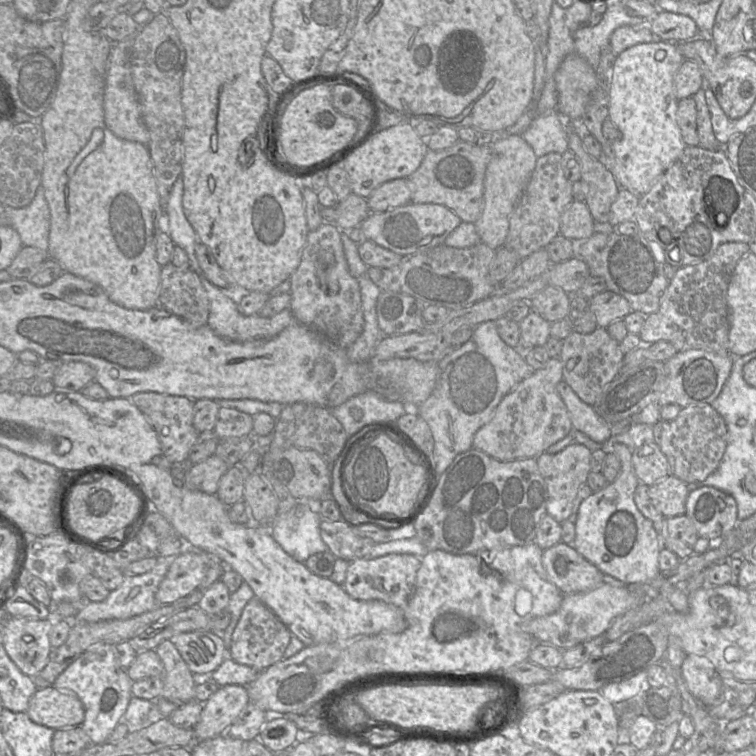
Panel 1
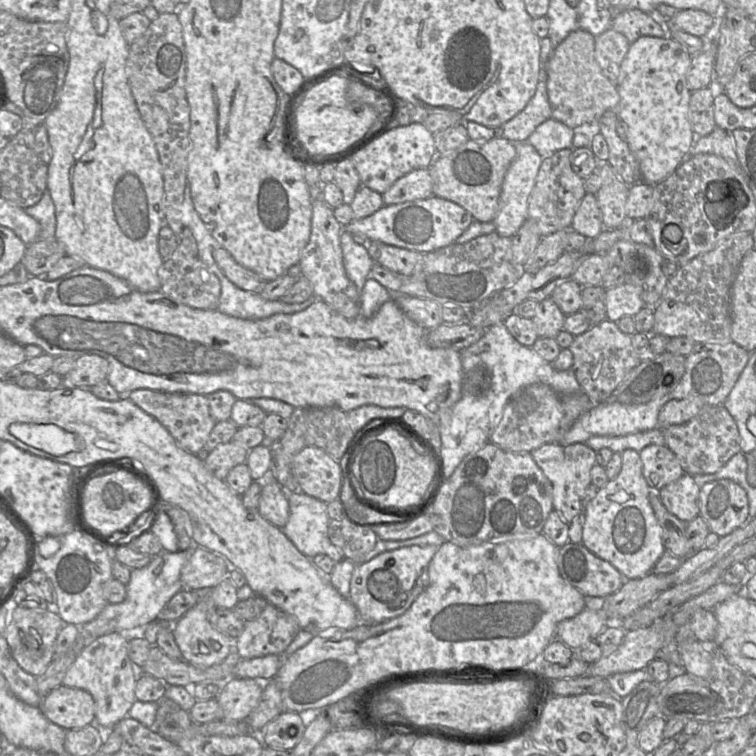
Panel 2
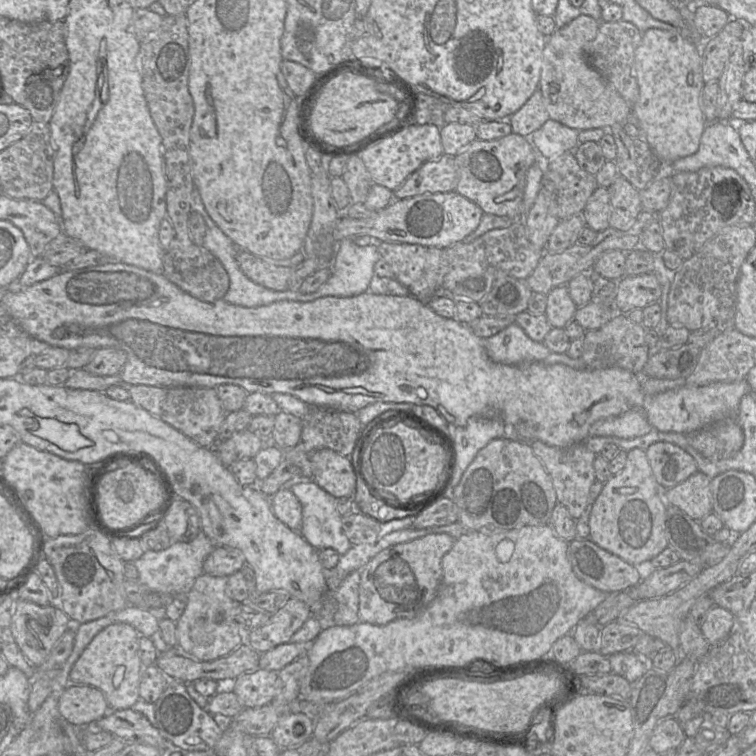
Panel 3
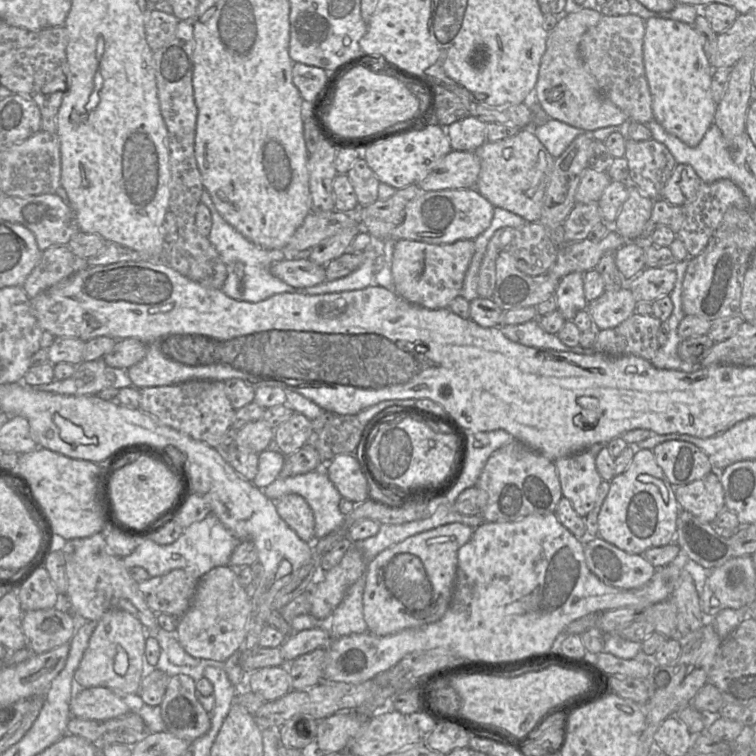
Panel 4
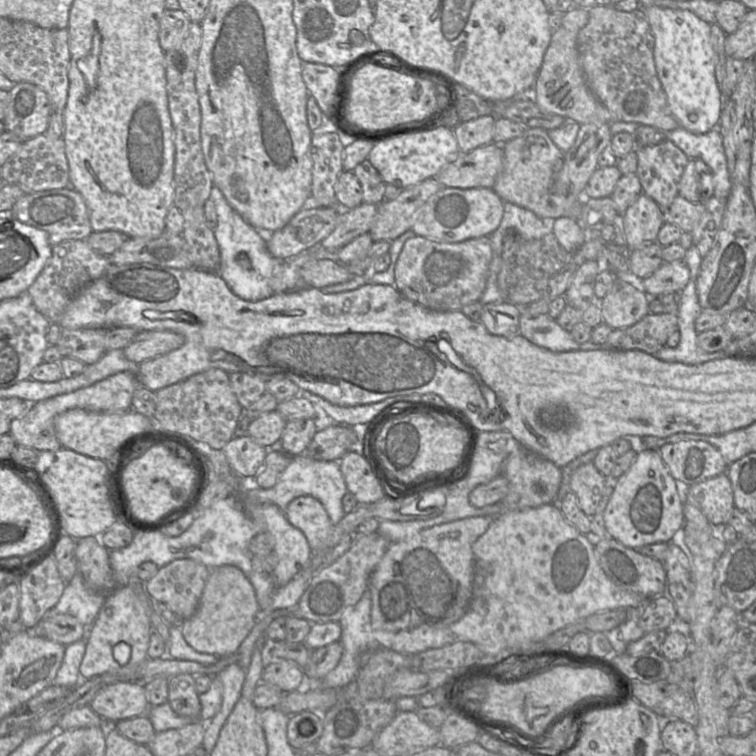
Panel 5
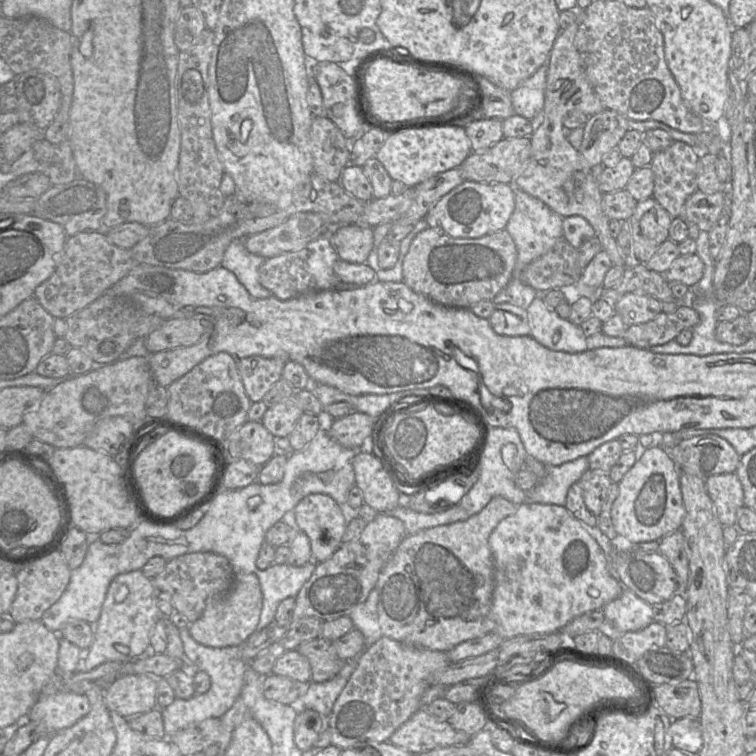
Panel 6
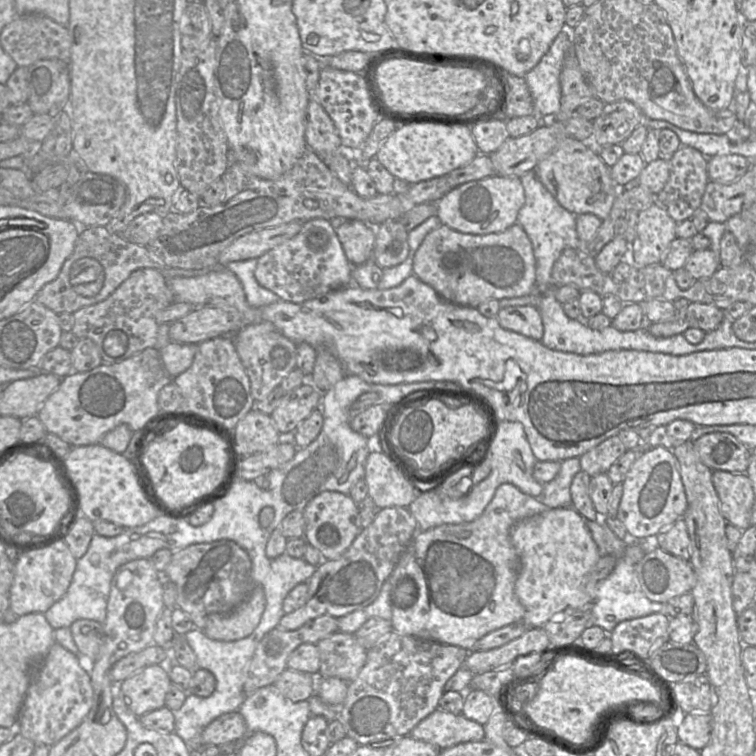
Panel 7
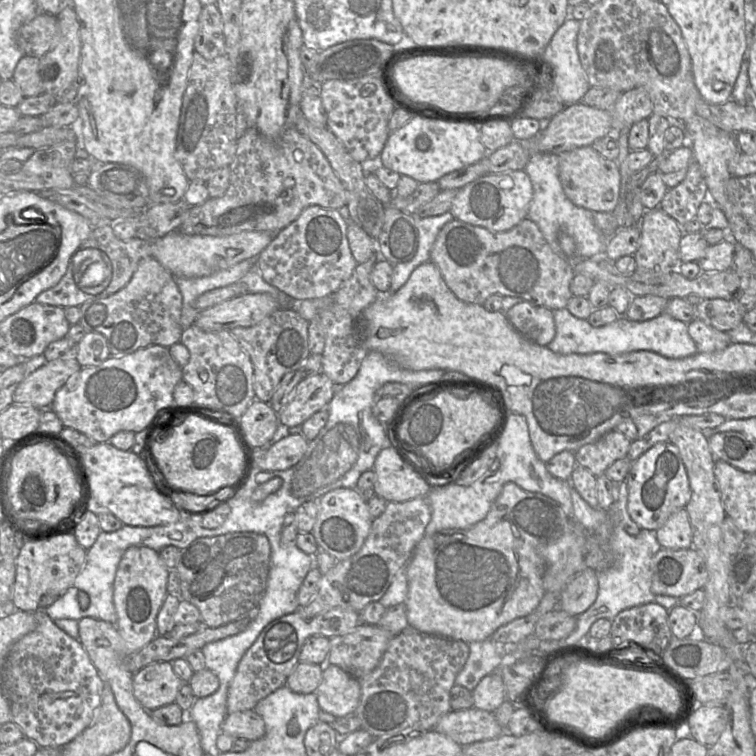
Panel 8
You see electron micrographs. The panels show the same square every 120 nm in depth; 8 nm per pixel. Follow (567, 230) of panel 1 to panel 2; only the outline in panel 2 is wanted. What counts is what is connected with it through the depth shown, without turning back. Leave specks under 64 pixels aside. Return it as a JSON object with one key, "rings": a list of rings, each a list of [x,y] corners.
{"rings":[[[586,194],[571,223],[571,229],[588,240],[596,238],[603,230],[602,213],[594,194]]]}

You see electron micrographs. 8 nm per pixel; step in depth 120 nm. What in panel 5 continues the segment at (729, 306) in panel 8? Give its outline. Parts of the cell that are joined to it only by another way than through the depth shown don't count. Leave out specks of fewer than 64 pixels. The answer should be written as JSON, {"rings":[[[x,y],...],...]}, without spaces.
{"rings":[[[648,313],[634,325],[614,329],[606,345],[619,350],[641,350],[655,354],[665,347],[669,336],[678,329],[678,316],[671,313]]]}

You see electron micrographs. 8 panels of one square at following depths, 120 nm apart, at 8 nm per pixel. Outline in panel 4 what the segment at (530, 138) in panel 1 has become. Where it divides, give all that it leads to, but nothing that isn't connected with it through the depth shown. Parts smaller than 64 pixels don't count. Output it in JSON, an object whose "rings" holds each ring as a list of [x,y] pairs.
{"rings":[[[549,119],[545,124],[531,128],[531,131],[555,159],[576,137],[586,132],[554,119]]]}

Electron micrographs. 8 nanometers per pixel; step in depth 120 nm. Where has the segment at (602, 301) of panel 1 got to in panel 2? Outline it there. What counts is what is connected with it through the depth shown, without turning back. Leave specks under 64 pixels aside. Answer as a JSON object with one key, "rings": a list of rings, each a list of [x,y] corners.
{"rings":[[[630,283],[606,290],[605,305],[607,319],[613,322],[624,316],[634,317],[646,307],[641,289]]]}

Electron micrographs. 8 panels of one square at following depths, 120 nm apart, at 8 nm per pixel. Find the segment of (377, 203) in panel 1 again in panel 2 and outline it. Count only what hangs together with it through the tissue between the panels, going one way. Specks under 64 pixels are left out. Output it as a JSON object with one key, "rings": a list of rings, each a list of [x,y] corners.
{"rings":[[[428,168],[416,169],[399,178],[382,194],[384,205],[400,204],[429,198],[433,195],[433,180]]]}

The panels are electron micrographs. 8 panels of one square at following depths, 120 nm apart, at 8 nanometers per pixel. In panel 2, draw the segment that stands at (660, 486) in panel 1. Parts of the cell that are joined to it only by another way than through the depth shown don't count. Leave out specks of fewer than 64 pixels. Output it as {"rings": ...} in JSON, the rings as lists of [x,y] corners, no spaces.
{"rings":[[[684,474],[660,489],[658,497],[668,512],[688,523],[700,515],[700,490],[693,476]]]}

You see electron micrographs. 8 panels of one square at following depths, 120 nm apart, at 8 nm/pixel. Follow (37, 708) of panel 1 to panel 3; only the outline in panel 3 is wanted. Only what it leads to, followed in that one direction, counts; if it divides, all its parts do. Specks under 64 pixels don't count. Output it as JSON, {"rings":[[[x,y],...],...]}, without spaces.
{"rings":[[[69,684],[60,697],[58,709],[62,718],[77,728],[85,728],[110,711],[103,692],[83,684]]]}

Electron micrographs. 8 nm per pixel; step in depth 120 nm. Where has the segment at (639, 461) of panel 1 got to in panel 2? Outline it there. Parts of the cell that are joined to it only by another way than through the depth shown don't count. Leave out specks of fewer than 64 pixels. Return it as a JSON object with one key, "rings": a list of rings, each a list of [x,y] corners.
{"rings":[[[650,445],[641,450],[639,455],[650,493],[659,491],[685,474],[676,455],[667,446]]]}

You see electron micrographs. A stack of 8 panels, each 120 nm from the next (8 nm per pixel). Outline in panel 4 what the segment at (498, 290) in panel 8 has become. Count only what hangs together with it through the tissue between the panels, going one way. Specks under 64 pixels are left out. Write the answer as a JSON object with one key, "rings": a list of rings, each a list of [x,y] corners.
{"rings":[[[401,239],[395,243],[392,259],[393,289],[408,302],[427,309],[445,309],[461,295],[466,272],[475,252],[474,241],[428,244]]]}

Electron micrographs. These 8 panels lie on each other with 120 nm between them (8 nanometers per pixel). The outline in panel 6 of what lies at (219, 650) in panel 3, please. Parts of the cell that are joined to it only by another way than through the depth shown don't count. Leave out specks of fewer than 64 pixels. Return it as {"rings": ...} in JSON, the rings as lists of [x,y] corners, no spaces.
{"rings":[[[235,572],[231,587],[207,603],[202,615],[189,623],[189,632],[194,640],[204,646],[223,648],[240,645],[256,631],[262,605],[263,596],[258,577],[250,572]]]}

